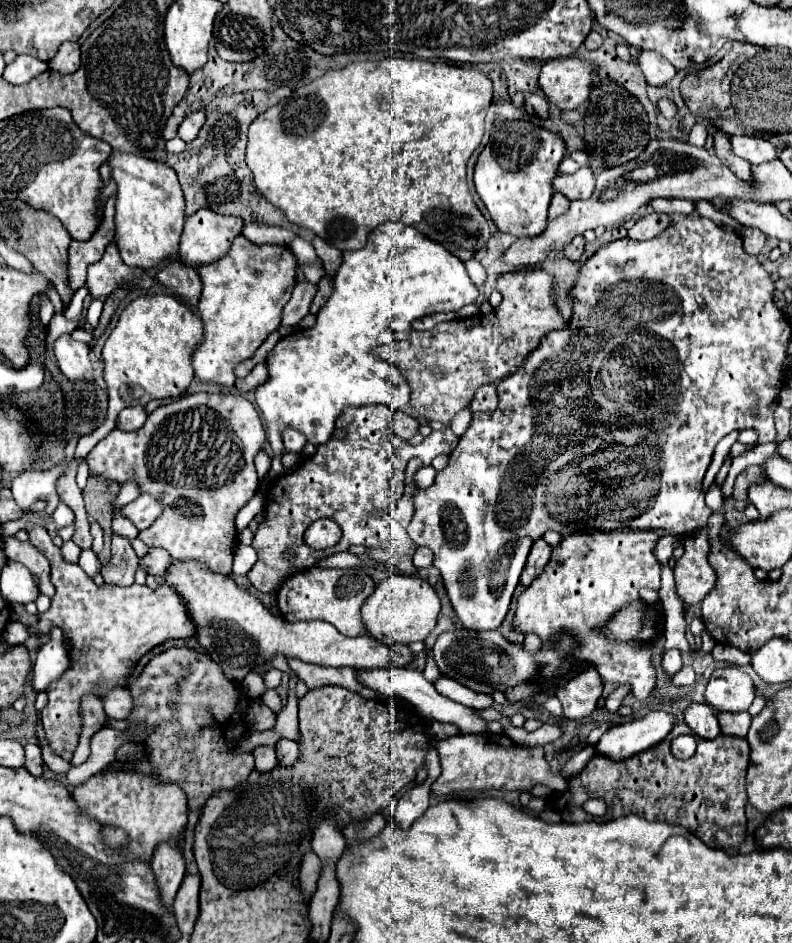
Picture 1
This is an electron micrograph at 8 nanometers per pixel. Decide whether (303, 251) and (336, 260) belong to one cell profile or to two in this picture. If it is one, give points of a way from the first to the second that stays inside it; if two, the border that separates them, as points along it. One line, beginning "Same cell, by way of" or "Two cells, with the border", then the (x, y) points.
Two cells, with the border (310, 238), (314, 250), (318, 255), (318, 258), (320, 258), (320, 260), (322, 261), (322, 266)

